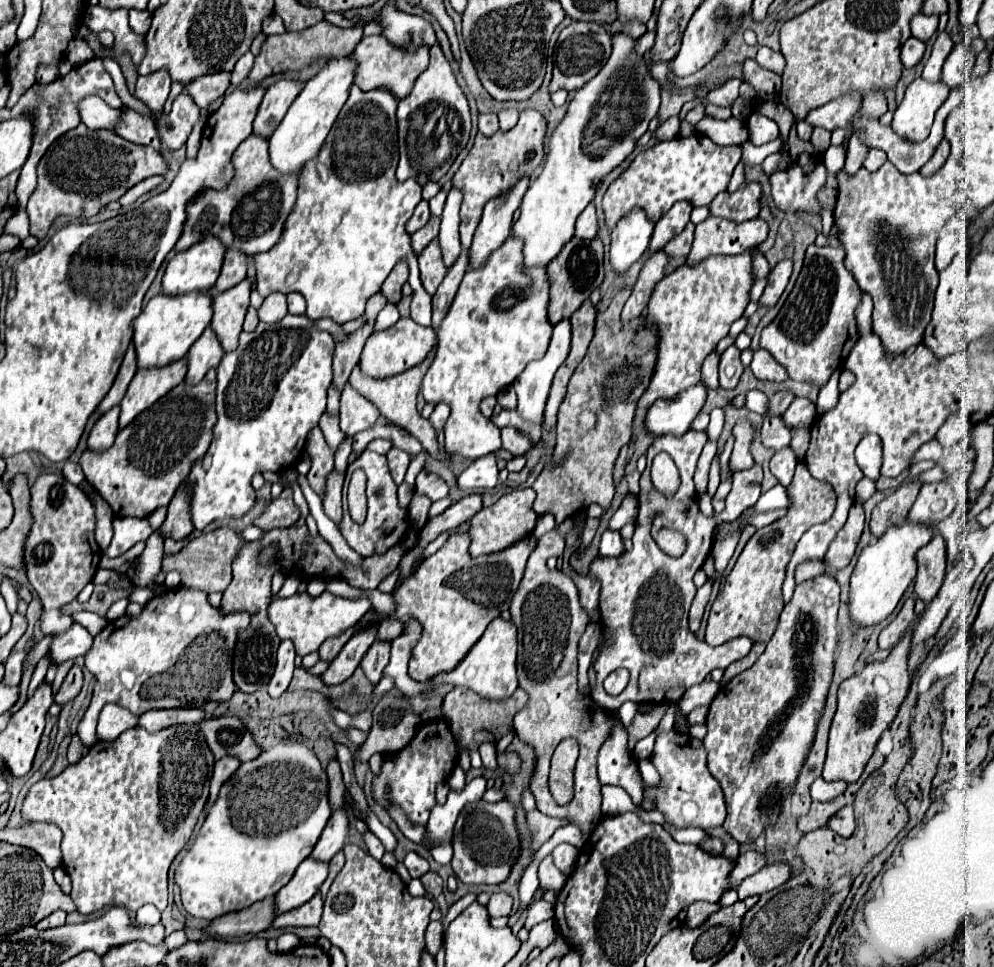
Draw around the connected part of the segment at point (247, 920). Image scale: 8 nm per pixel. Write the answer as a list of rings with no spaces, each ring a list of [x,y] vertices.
[[[266,898],[260,902],[254,902],[248,908],[242,908],[238,912],[228,912],[218,918],[214,918],[206,926],[208,936],[222,936],[222,938],[232,938],[232,936],[242,936],[242,934],[256,934],[262,932],[270,926],[274,920],[274,898]]]

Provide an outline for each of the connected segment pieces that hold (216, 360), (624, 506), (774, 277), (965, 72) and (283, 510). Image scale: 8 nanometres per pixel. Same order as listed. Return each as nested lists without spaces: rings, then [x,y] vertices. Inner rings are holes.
[[[210,328],[204,330],[200,340],[196,340],[192,344],[192,350],[188,352],[188,358],[186,358],[188,372],[186,372],[184,384],[190,384],[190,386],[198,384],[210,368],[216,368],[220,364],[222,356],[224,356],[224,350],[218,338],[214,336],[214,332]]]
[[[627,495],[620,507],[609,521],[608,529],[620,530],[627,523],[634,523],[638,514],[638,499],[636,495]]]
[[[782,260],[778,262],[772,272],[768,274],[768,284],[764,288],[764,294],[760,298],[760,304],[764,306],[774,306],[778,302],[778,298],[782,296],[786,284],[788,284],[788,278],[792,274],[792,260]]]
[[[964,38],[954,46],[952,54],[946,58],[942,68],[942,80],[948,88],[960,88],[968,78],[976,64],[976,54],[970,50],[970,38]]]
[[[284,488],[284,492],[274,502],[270,502],[268,510],[254,524],[260,526],[262,530],[288,528],[298,520],[298,516],[300,516],[300,510],[292,500],[292,488]]]

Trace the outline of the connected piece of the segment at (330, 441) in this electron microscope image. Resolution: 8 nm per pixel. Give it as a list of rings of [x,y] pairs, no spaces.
[[[324,414],[324,418],[320,420],[318,426],[322,428],[322,434],[326,438],[326,444],[336,452],[340,448],[340,444],[346,440],[346,434],[338,426],[338,418],[332,418],[332,416],[326,416]]]

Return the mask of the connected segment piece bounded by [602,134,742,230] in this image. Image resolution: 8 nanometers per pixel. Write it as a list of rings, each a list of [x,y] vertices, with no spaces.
[[[708,136],[674,138],[668,142],[656,142],[642,150],[630,166],[608,186],[602,208],[606,226],[612,230],[630,210],[642,208],[648,220],[660,220],[674,202],[686,200],[692,206],[708,206],[718,192],[724,192],[734,166],[740,162],[740,146],[718,146]]]

